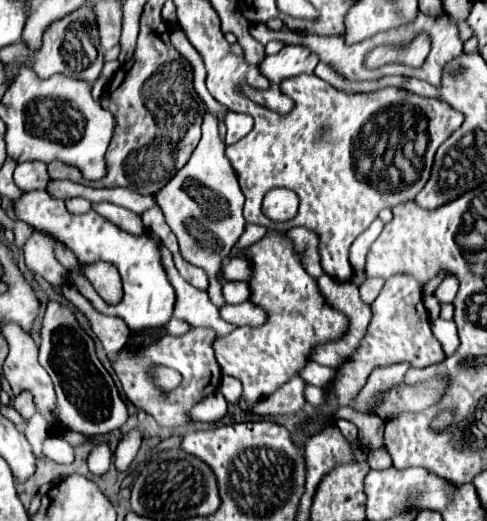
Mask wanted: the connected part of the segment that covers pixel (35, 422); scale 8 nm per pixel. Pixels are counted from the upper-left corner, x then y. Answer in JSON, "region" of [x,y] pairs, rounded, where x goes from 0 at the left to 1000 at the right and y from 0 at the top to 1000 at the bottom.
{"region":[[[72,793],[60,804],[60,812],[51,820],[51,839],[64,846],[70,873],[78,879],[86,877],[86,850],[101,839],[101,820],[92,816],[92,804],[80,793]]]}

